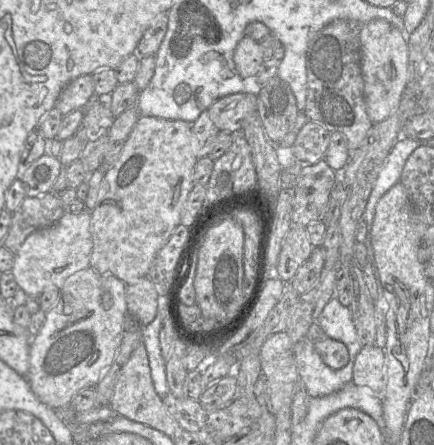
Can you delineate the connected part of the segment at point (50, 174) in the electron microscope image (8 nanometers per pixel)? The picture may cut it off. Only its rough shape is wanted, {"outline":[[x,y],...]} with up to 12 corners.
{"outline":[[43,154],[18,178],[26,197],[49,192],[62,168]]}

